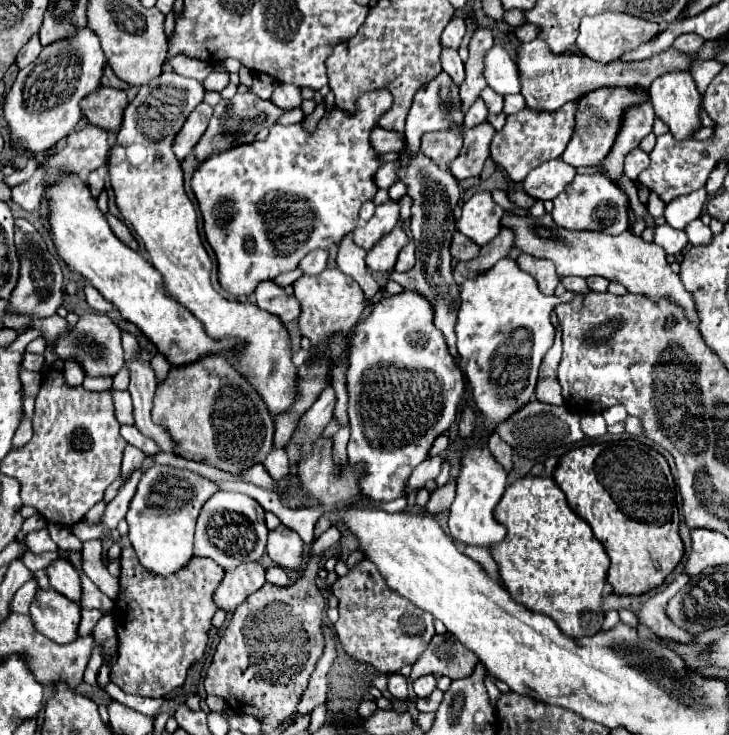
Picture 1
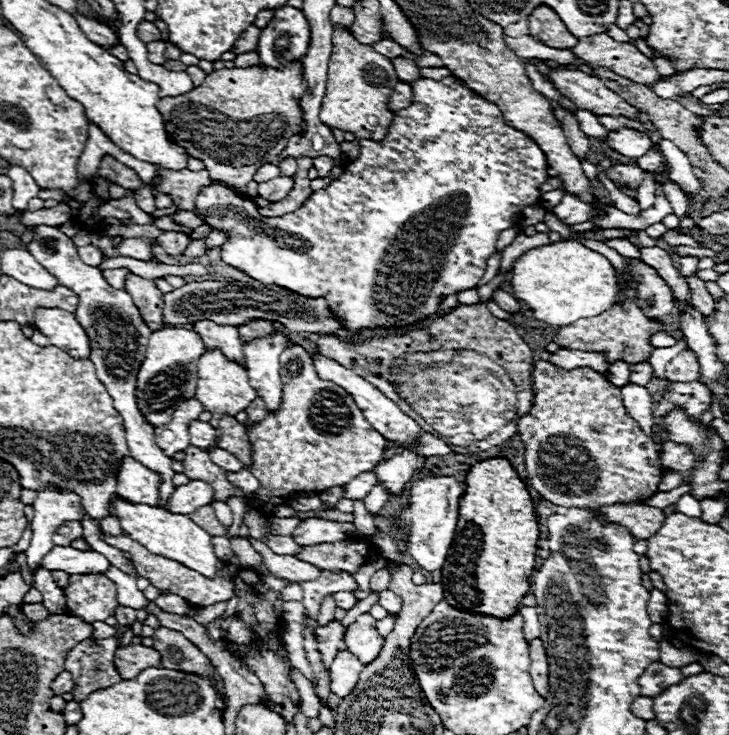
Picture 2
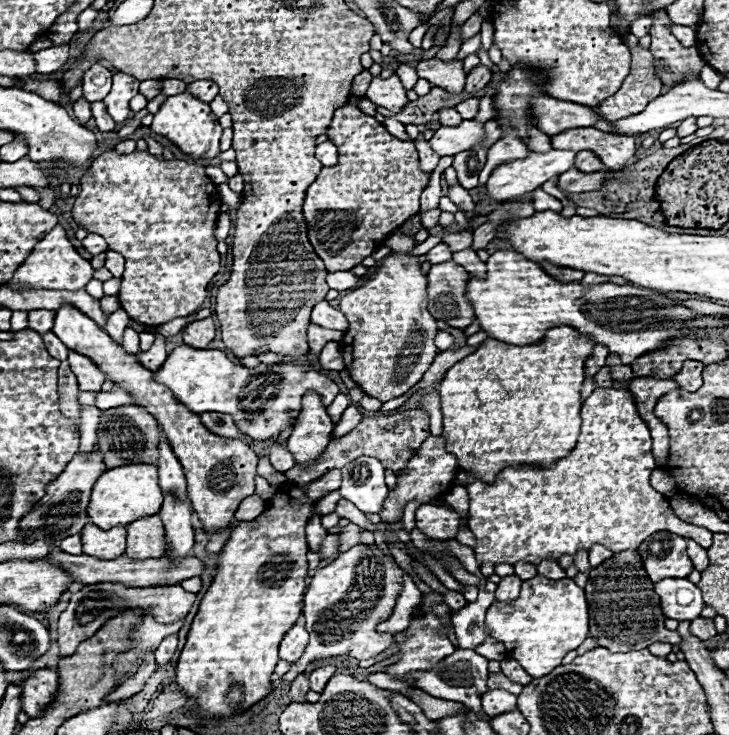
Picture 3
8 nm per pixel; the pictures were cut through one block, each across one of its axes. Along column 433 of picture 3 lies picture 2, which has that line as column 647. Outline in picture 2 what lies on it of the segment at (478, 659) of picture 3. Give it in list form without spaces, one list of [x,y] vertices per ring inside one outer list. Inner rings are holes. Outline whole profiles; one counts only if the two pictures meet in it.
[[[654,662],[650,664],[650,668],[646,668],[646,672],[640,676],[640,682],[642,684],[642,696],[650,696],[654,698],[656,694],[664,692],[670,684],[676,684],[678,680],[682,680],[684,676],[680,674],[678,668],[670,668],[670,666],[664,666],[660,662]]]

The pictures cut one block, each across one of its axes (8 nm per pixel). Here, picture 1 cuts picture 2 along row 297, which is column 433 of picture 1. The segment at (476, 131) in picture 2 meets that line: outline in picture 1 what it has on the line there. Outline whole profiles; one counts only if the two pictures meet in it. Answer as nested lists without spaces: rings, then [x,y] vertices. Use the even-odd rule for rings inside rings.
[[[404,290],[374,304],[372,314],[356,326],[346,380],[350,394],[348,418],[352,430],[348,442],[348,462],[366,464],[366,478],[362,478],[360,486],[368,498],[382,502],[396,500],[404,496],[412,470],[428,458],[434,440],[456,420],[458,404],[466,388],[464,372],[452,358],[444,334],[434,326],[432,302],[414,290]]]

